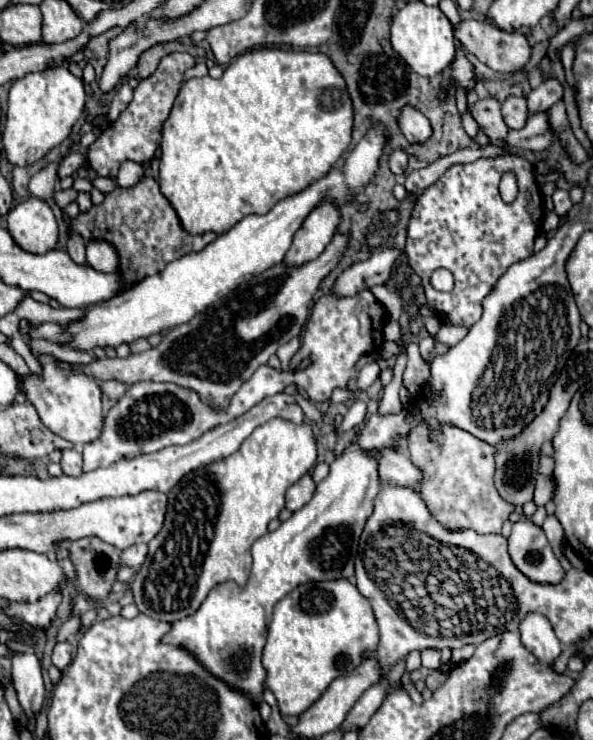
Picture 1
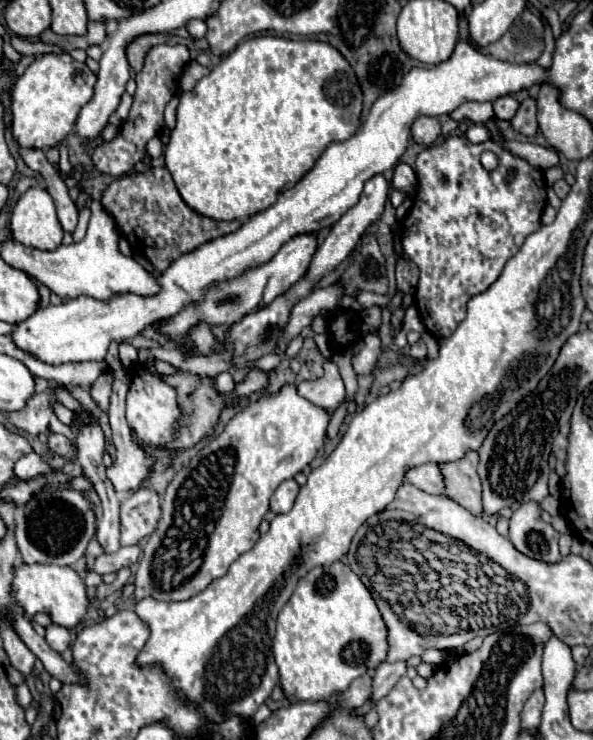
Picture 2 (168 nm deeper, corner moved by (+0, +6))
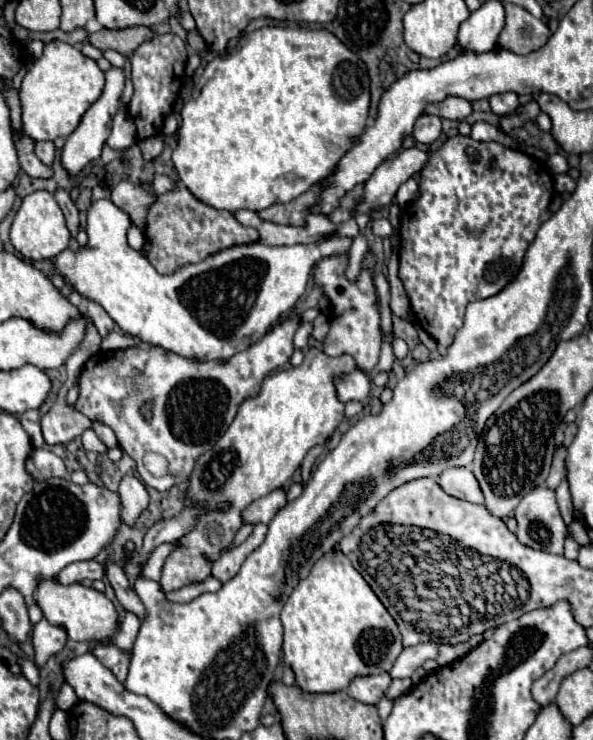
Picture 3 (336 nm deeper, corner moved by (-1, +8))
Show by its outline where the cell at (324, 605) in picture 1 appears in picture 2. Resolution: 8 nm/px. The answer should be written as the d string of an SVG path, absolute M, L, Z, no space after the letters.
M335 562L333 566L309 570L307 576L299 580L293 596L289 598L289 602L281 608L281 612L277 616L277 634L273 638L273 656L275 656L275 662L279 666L281 688L283 688L283 694L287 698L293 698L293 700L325 700L325 698L333 698L333 696L341 694L343 690L347 690L347 686L357 676L363 676L369 668L377 668L385 660L385 654L387 654L387 628L385 628L385 622L383 622L383 618L381 618L381 614L379 614L379 610L375 606L375 600L371 598L371 592L363 586L363 582L359 582L359 576L349 566L345 566L343 562Z

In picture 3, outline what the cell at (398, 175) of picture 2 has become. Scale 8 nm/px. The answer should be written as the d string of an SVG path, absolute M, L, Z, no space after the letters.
M410 178L410 180L406 180L406 182L398 188L396 200L398 200L400 206L406 206L408 202L412 202L412 200L416 200L416 198L418 198L418 182L416 182L414 178Z

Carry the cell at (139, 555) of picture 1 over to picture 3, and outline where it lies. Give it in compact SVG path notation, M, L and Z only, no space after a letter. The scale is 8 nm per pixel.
M84 560L84 562L74 562L66 566L62 572L56 574L56 580L60 584L76 584L82 580L100 580L104 576L104 566L98 564L96 560Z

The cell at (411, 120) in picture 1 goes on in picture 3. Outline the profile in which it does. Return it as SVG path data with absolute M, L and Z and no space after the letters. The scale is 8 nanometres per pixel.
M420 116L414 124L414 140L420 144L432 144L442 134L442 120L440 116Z

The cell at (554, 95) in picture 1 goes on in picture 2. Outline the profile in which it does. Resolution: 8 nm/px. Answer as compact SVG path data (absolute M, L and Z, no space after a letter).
M525 98L515 114L515 118L511 120L511 126L525 134L525 136L533 136L537 132L537 100L535 98Z

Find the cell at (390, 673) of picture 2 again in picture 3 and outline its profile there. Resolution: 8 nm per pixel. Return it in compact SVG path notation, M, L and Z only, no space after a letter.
M424 642L418 646L404 648L402 654L396 658L390 676L392 678L410 678L416 668L420 668L428 658L438 658L438 644L436 642Z

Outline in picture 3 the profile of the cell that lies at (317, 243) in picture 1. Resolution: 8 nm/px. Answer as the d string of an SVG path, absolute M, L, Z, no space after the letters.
M96 200L88 210L88 246L64 250L54 258L56 272L94 302L128 334L144 344L162 346L198 362L226 362L244 344L258 342L278 318L304 294L314 264L330 254L347 253L352 238L331 236L316 244L266 246L244 244L220 250L202 262L186 264L174 274L158 274L138 250L126 242L130 216L112 200Z

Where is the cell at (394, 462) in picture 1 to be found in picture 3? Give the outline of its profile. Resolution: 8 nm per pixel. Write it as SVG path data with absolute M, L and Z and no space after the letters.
M448 468L444 476L438 476L438 482L450 496L474 504L484 504L484 494L470 468Z

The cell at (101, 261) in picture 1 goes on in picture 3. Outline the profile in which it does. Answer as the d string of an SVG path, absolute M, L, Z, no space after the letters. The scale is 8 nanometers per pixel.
M132 224L130 230L128 230L128 244L130 244L132 248L136 248L136 250L140 250L142 244L144 244L144 234L142 234L142 230L136 228L134 224Z

